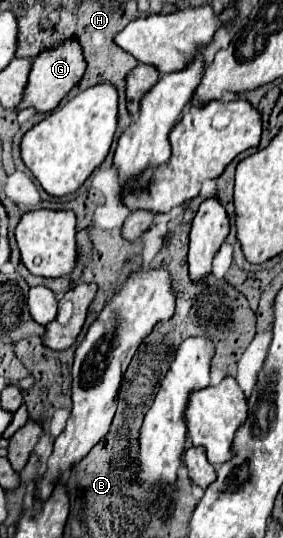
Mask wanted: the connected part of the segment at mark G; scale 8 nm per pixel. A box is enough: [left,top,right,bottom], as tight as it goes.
[18,40,86,112]

